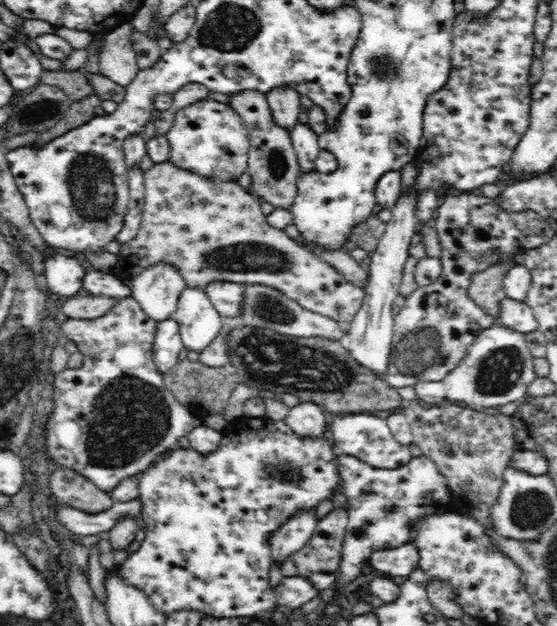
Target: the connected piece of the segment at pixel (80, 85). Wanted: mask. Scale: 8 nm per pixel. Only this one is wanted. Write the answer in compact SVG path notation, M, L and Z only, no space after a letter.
M44 69L40 77L40 84L48 84L62 89L73 103L91 96L94 92L86 79L84 70L52 71Z

